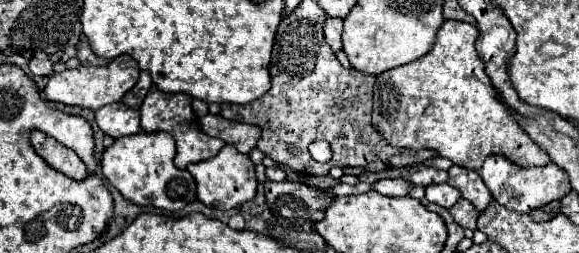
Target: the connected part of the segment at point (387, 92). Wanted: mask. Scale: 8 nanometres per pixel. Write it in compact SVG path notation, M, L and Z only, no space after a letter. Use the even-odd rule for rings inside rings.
M445 20L437 30L431 52L377 76L373 126L391 146L411 150L431 148L439 156L469 170L479 170L491 154L511 158L521 168L549 164L547 152L517 126L505 106L495 98L485 64L475 50L477 36L479 30L473 24Z

